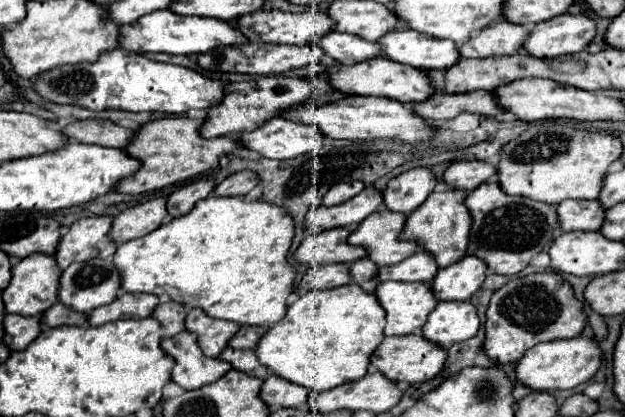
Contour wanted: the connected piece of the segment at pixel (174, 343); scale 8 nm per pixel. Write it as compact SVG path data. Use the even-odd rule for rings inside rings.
M191 331L163 339L161 347L177 361L179 367L173 369L171 379L175 379L175 383L183 389L197 389L205 383L213 383L231 369L231 363L219 357L203 355L197 335Z

